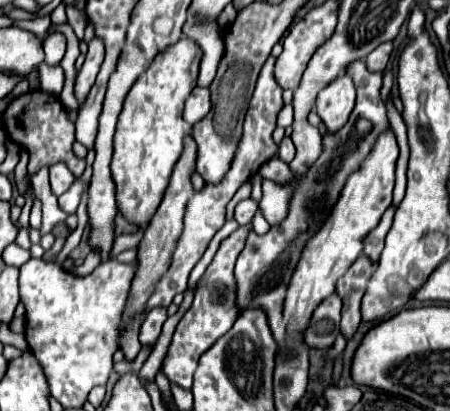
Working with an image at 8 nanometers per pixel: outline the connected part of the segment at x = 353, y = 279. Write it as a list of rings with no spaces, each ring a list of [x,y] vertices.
[[[361,255],[337,283],[337,295],[343,299],[341,333],[347,339],[351,339],[351,335],[361,323],[361,311],[359,311],[361,299],[365,295],[371,275],[373,275],[373,263],[367,255]]]

